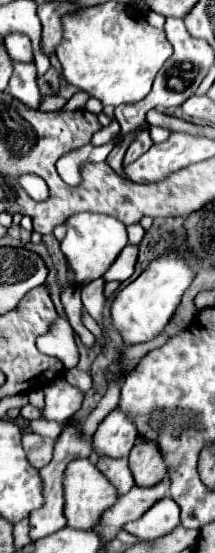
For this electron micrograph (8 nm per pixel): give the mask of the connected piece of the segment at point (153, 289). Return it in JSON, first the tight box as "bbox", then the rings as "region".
{"bbox":[110,252,194,346],"region":[[[168,252],[166,256],[150,262],[150,266],[134,282],[122,288],[110,306],[110,320],[114,330],[122,336],[124,346],[142,344],[156,338],[172,318],[192,278],[194,278],[194,270],[180,256]]]}

